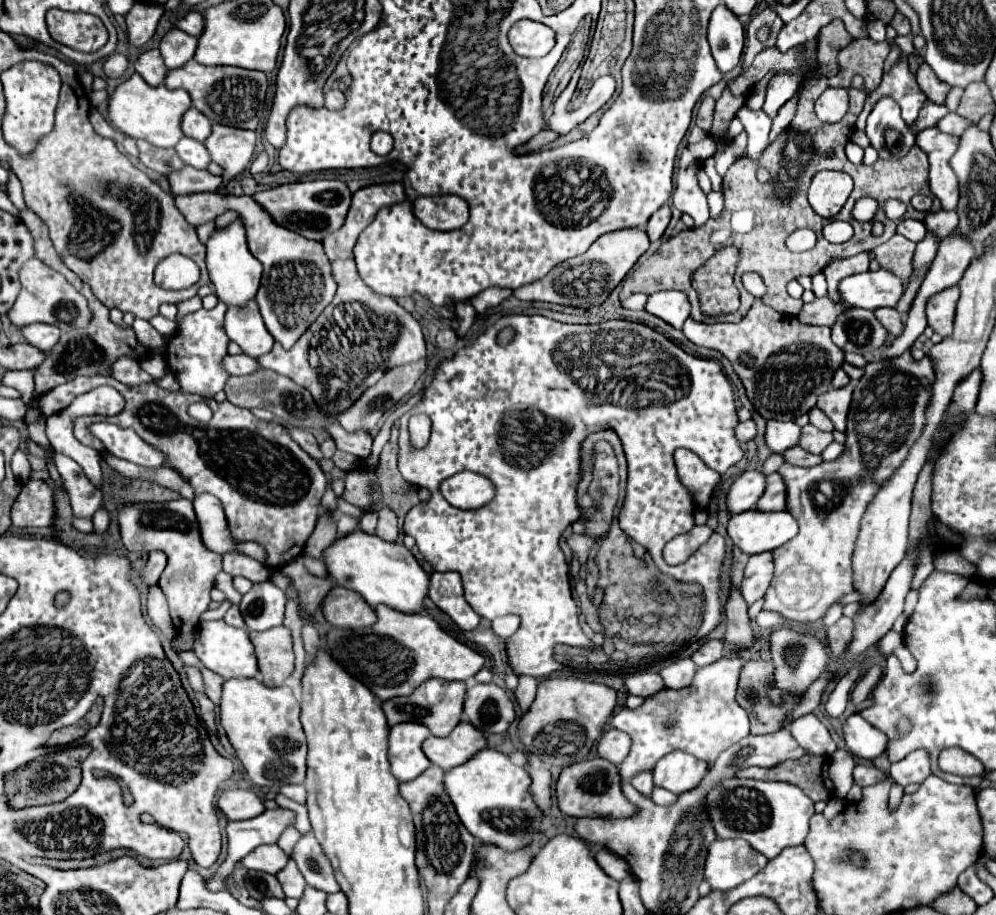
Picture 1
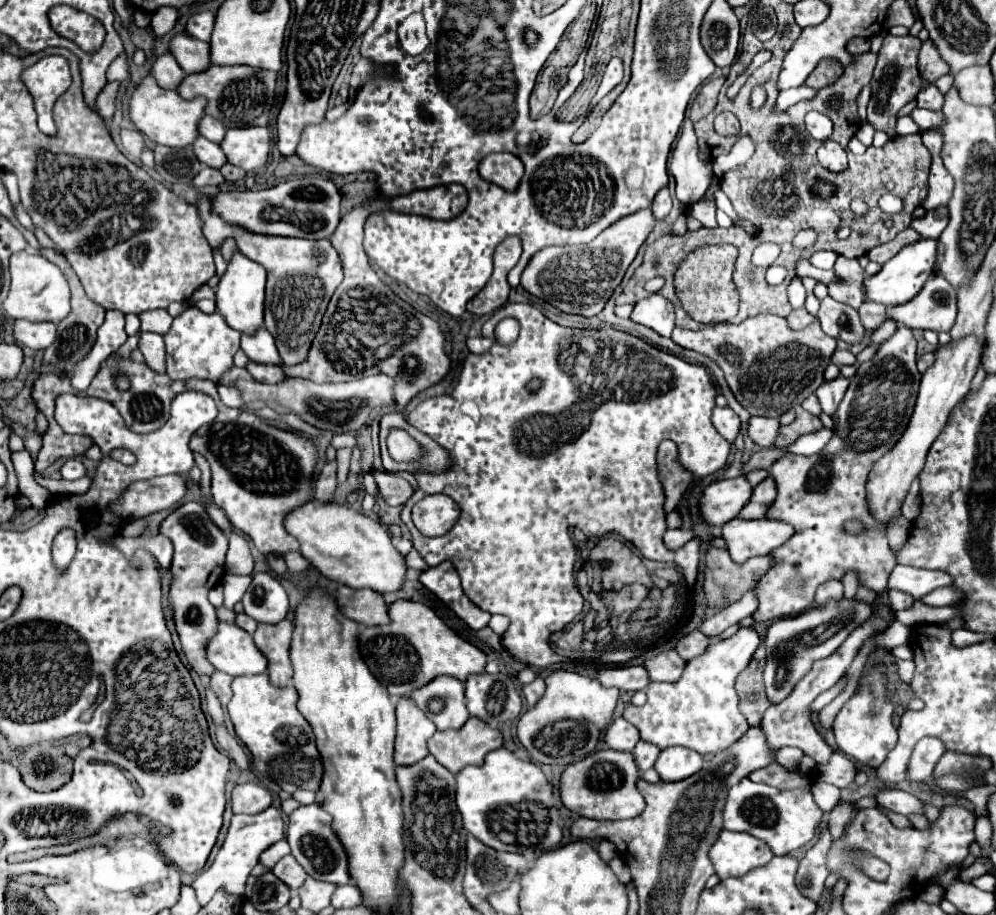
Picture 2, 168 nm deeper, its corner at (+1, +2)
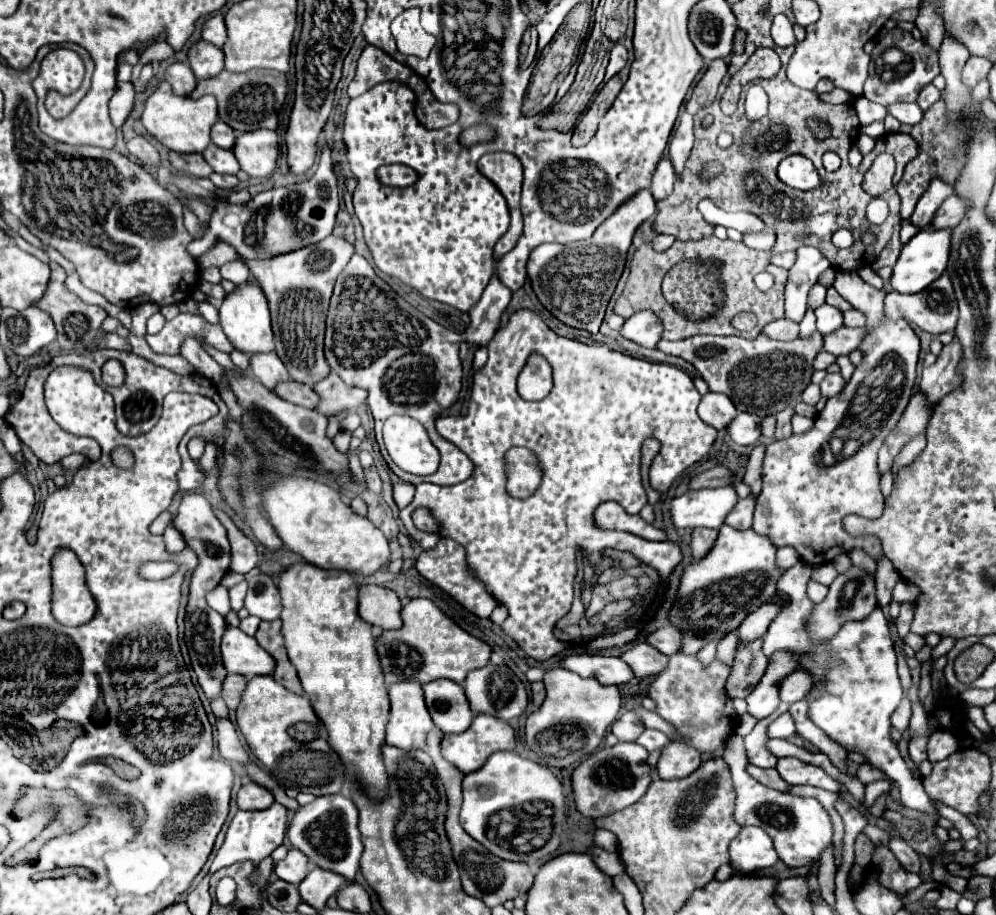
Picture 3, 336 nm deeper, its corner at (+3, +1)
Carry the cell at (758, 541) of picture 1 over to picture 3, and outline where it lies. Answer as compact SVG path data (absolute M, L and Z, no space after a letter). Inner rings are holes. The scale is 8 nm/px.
M724 524L710 554L698 564L684 568L674 606L668 612L668 622L682 634L718 642L728 632L736 632L750 612L778 592L776 582L780 574L784 570L776 566L776 546L766 536L758 536L754 530L734 530Z

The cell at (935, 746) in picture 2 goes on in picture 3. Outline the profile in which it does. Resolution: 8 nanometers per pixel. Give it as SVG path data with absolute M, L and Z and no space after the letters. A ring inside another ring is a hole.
M936 730L928 740L928 760L938 762L958 750L958 738L950 730Z

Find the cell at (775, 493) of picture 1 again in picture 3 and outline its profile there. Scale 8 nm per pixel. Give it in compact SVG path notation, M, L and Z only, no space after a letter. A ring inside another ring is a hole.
M748 496L744 500L738 500L738 504L732 508L732 512L728 514L728 518L724 522L728 526L736 528L736 530L748 530L748 528L752 528L754 504L756 504L756 498L752 498L752 496Z

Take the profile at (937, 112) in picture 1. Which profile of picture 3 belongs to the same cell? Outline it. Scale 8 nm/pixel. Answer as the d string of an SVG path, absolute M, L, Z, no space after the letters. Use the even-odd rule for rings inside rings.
M928 84L922 92L920 92L920 96L918 96L918 106L922 108L922 112L926 112L938 98L940 98L940 90L934 86L934 84Z

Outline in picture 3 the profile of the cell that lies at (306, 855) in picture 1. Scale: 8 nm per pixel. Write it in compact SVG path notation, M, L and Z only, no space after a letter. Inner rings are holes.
M342 794L318 796L314 802L300 806L294 812L288 838L294 848L310 858L310 866L320 866L342 874L346 880L354 880L360 868L362 840L358 832L358 810L350 798Z

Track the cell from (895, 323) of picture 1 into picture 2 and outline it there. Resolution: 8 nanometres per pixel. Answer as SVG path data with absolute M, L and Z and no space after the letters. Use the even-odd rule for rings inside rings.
M862 303L858 313L862 319L862 325L868 331L876 331L886 321L886 307L882 303Z

